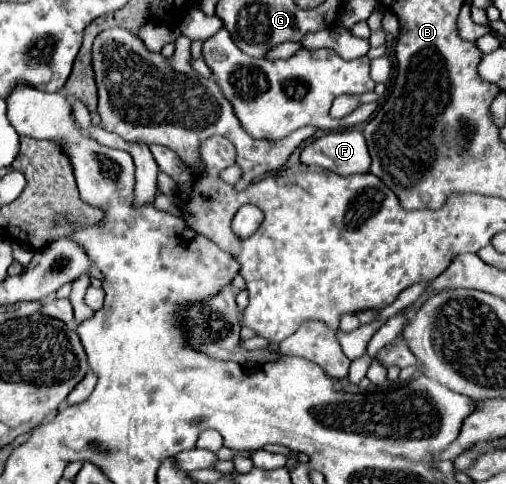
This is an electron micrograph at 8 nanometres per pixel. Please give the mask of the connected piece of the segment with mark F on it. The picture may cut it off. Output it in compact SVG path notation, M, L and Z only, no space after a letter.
M359 129L333 131L315 139L300 155L304 165L317 165L337 175L353 175L369 171L369 151Z

